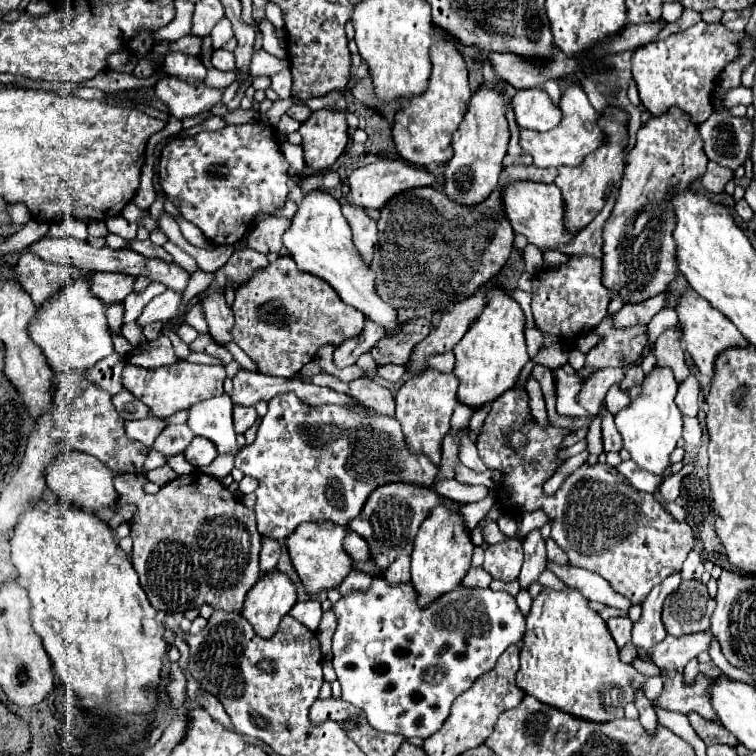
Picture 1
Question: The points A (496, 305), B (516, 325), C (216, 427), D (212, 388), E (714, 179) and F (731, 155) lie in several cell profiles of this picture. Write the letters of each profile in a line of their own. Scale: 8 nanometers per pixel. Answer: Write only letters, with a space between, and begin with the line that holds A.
A B
C
D
E
F

